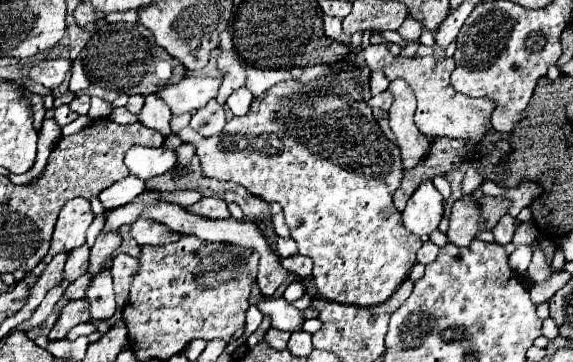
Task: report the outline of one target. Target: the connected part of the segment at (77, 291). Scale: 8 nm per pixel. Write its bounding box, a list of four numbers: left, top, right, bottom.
[64,273,92,299]

